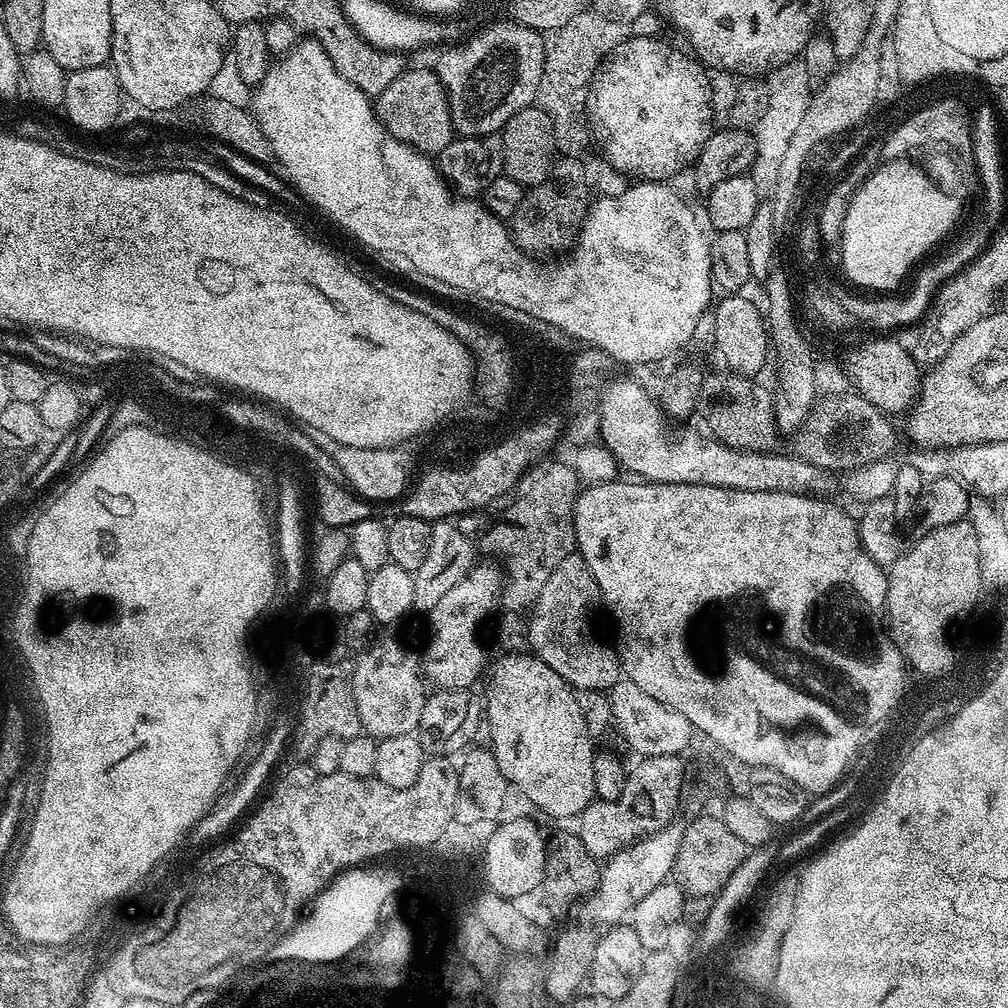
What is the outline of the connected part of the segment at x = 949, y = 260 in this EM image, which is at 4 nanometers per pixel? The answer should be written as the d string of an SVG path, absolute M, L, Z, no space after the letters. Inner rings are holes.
M965 235L962 240L962 244L958 245L948 256L944 256L928 266L923 265L920 269L917 269L913 275L913 278L915 278L910 291L903 297L896 296L900 294L884 294L871 297L872 300L864 300L862 298L858 300L854 298L842 299L842 305L848 308L846 312L848 312L848 317L852 324L854 326L859 326L860 324L874 330L892 330L912 324L920 318L922 320L929 311L931 302L941 285L951 280L961 269L967 268L980 255L982 247L986 242L986 238L979 235Z

